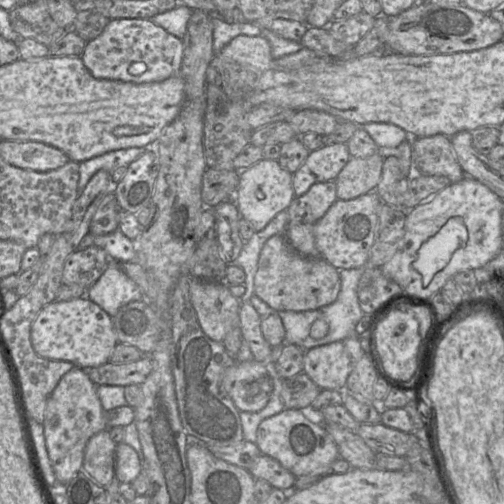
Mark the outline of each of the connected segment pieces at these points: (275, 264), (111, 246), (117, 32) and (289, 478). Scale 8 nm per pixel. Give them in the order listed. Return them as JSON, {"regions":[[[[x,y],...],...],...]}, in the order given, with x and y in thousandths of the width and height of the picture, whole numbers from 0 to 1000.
{"regions":[[[[563,464],[536,470],[524,484],[504,550],[504,583],[546,615],[611,617],[661,601],[673,583],[677,556],[673,536],[639,512],[603,508],[583,496]]],[[[238,456],[212,466],[190,468],[173,462],[155,486],[155,496],[192,488],[212,500],[234,522],[270,518],[270,480],[250,470]]],[[[220,38],[204,63],[171,85],[161,119],[192,157],[268,167],[325,161],[357,145],[363,81],[296,38]]],[[[518,901],[502,917],[494,938],[508,950],[522,950],[542,968],[560,974],[583,972],[587,946],[565,931],[550,913]]]]}

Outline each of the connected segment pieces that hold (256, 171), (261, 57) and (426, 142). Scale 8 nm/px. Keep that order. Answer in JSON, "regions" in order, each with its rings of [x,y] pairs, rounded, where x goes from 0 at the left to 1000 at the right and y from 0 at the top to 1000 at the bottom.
{"regions":[[[[520,315],[474,341],[474,363],[464,389],[478,431],[494,438],[506,460],[520,456],[558,419],[569,417],[585,391],[581,345],[560,333],[552,317]]],[[[474,69],[429,107],[520,143],[542,137],[544,117],[538,107],[538,91],[530,77],[516,69]]],[[[879,266],[806,278],[815,286],[821,339],[887,351],[907,363],[925,351],[901,302],[895,276]]]]}

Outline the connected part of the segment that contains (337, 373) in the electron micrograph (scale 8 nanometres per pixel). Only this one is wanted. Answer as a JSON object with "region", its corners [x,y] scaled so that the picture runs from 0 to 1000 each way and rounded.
{"region":[[[681,677],[605,694],[601,738],[635,772],[683,776],[696,734],[698,712]]]}

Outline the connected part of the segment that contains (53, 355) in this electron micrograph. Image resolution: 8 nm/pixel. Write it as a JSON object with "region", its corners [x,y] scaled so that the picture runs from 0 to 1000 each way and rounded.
{"region":[[[171,587],[87,607],[63,641],[60,673],[79,708],[141,718],[165,734],[218,718],[234,681],[222,629]]]}

